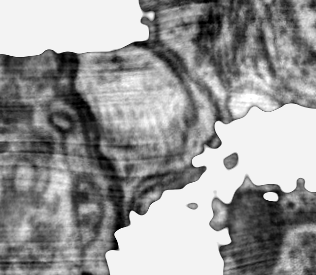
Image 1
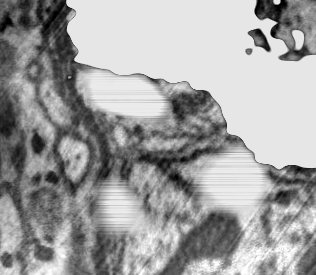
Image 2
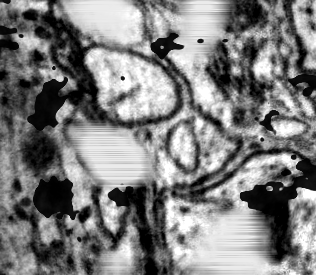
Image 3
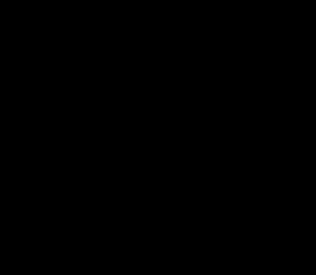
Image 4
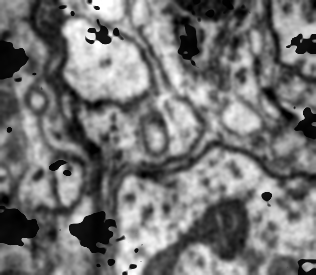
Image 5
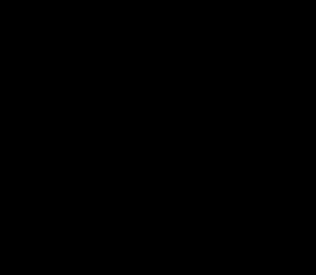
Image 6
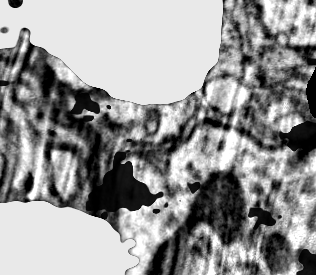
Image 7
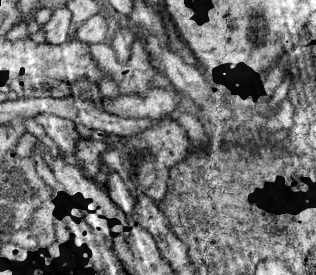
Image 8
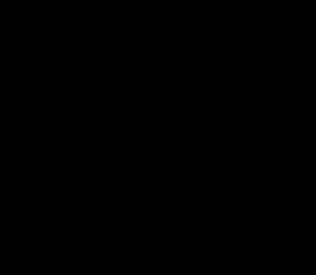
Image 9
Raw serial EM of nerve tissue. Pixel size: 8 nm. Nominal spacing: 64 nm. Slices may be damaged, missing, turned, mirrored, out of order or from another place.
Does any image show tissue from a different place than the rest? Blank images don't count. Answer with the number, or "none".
8

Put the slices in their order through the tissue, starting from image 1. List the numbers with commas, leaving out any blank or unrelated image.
1, 7, 5, 3, 2

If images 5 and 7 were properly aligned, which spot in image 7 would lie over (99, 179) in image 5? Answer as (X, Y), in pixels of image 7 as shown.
(99, 158)

